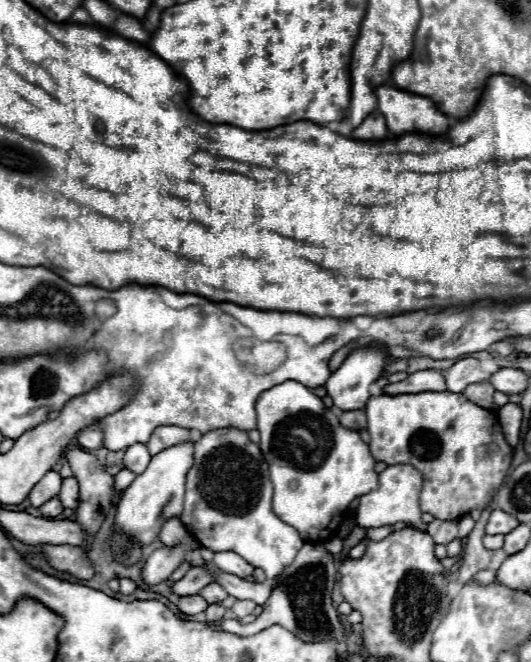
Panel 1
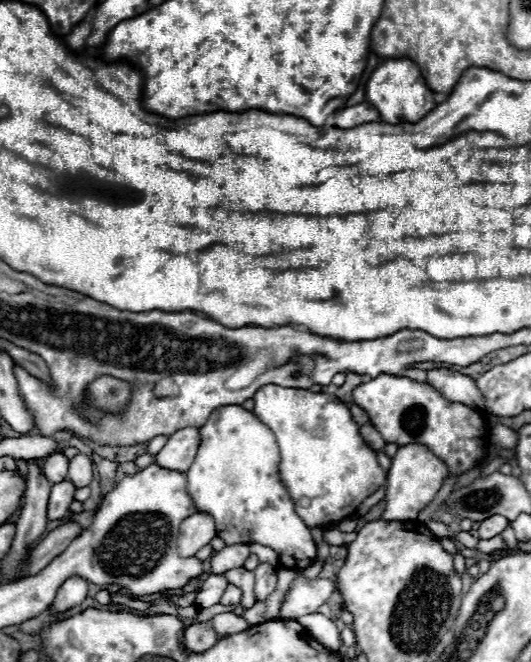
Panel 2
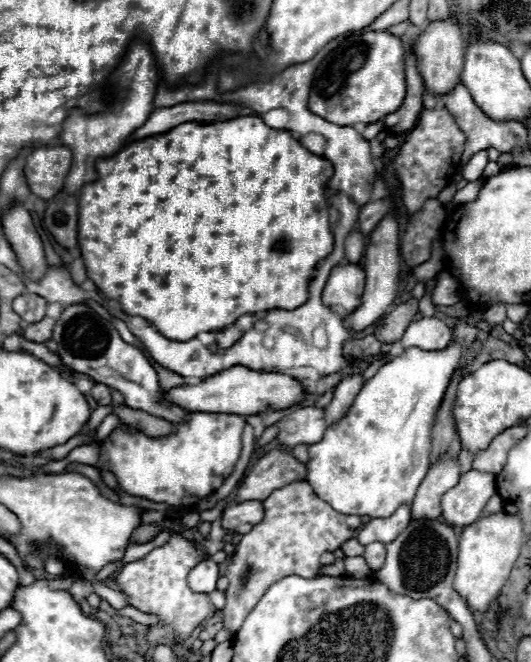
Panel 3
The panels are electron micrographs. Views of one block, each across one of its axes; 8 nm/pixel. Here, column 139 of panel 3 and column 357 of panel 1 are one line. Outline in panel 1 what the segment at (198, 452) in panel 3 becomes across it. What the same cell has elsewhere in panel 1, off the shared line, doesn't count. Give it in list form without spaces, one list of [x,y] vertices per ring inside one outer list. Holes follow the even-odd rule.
[[[288,380],[282,382],[266,392],[262,392],[256,400],[256,418],[258,418],[258,432],[260,432],[260,450],[270,466],[270,482],[274,486],[272,510],[274,514],[294,526],[304,542],[326,542],[328,538],[336,536],[340,522],[348,516],[348,504],[372,490],[378,488],[378,474],[374,472],[376,460],[370,454],[370,448],[356,430],[344,428],[336,414],[328,410],[324,402],[310,392],[300,382]]]

